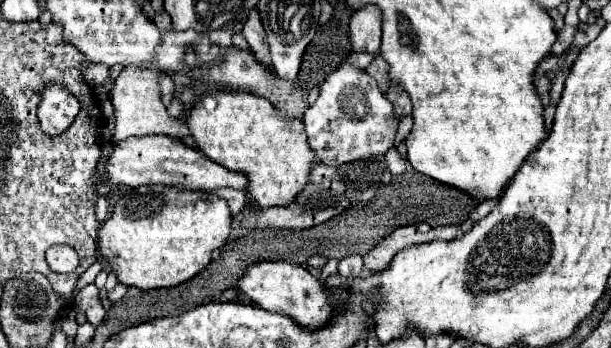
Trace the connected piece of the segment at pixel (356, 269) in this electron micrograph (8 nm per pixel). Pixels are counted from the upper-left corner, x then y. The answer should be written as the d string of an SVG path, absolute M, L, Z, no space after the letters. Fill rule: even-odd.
M349 256L349 258L343 258L343 262L339 262L339 276L359 278L361 270L363 270L363 258L361 256Z

